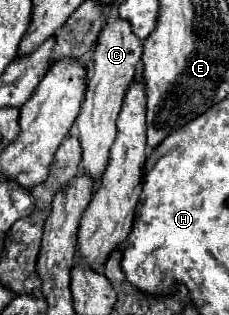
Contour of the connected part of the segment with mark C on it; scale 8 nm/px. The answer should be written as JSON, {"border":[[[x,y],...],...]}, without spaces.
{"border":[[[119,16],[113,18],[111,22],[107,22],[97,38],[95,54],[93,54],[93,72],[91,72],[89,84],[87,84],[87,96],[83,100],[79,116],[75,120],[75,124],[79,128],[81,148],[83,148],[81,168],[95,182],[101,180],[101,176],[107,168],[109,150],[113,146],[113,140],[117,138],[115,122],[121,112],[125,92],[127,92],[129,84],[133,82],[137,66],[141,62],[141,52],[143,52],[141,40],[137,40],[137,36],[133,36],[131,24],[127,20],[121,20]]]}

